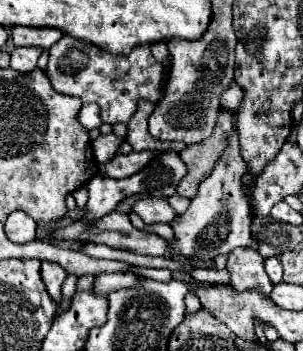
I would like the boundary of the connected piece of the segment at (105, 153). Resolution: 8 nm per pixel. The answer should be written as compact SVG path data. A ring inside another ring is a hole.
M100 134L94 142L94 156L98 162L110 162L110 158L114 158L118 154L118 136L116 134Z

